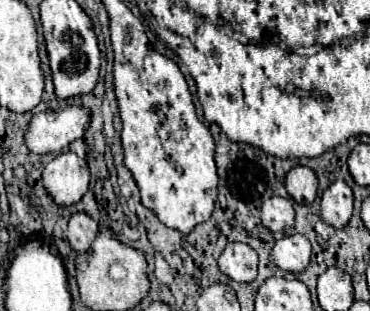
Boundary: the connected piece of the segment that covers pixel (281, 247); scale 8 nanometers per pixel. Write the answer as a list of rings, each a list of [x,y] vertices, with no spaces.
[[[300,233],[286,235],[276,241],[270,257],[282,271],[302,273],[310,263],[310,241]]]

